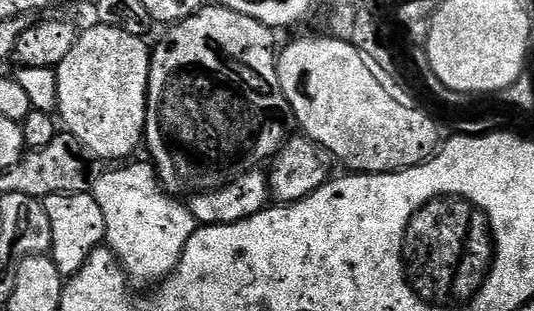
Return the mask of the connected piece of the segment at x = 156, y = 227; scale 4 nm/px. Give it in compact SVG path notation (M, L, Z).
M131 161L129 164L118 164L113 168L106 168L102 175L95 177L92 182L92 193L96 204L100 204L100 212L104 212L104 224L106 225L105 245L118 258L118 265L126 272L126 277L131 283L154 282L161 283L163 278L178 266L180 256L188 244L188 240L194 235L200 223L194 219L189 205L182 206L177 197L171 196L162 189L162 183L158 180L158 171L149 161Z

